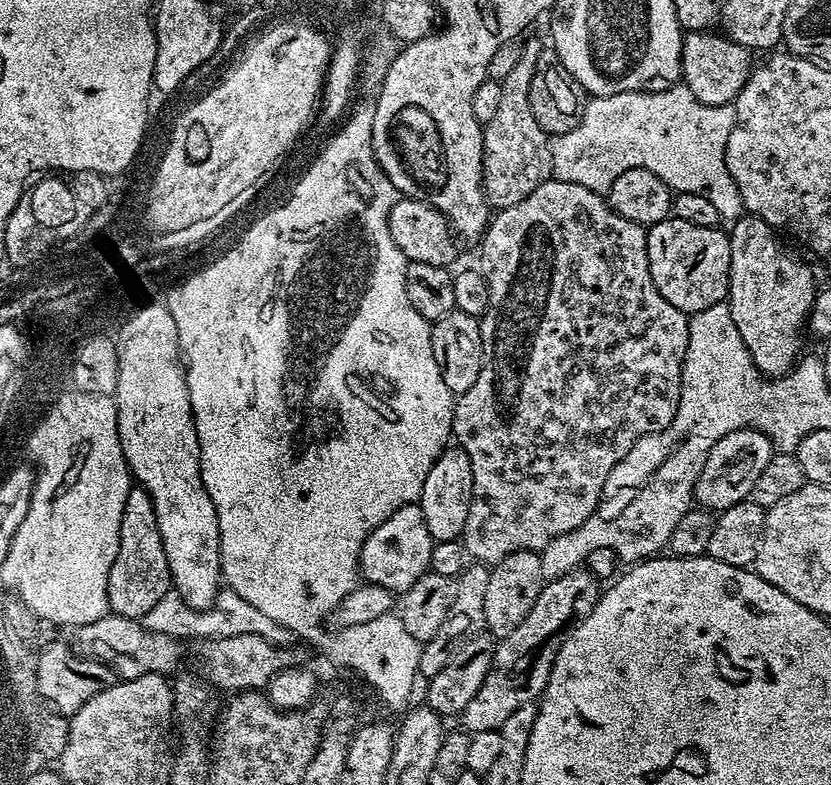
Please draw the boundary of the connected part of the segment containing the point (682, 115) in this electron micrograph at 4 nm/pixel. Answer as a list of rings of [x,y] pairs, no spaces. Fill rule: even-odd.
[[[670,86],[661,92],[623,92],[613,96],[592,96],[583,105],[580,121],[566,134],[555,137],[552,145],[552,176],[562,182],[586,186],[586,190],[607,193],[608,188],[623,171],[644,167],[668,184],[676,192],[697,192],[710,200],[714,210],[728,222],[735,221],[743,211],[743,204],[726,166],[726,142],[736,121],[731,103],[704,105],[696,100],[685,86]]]

